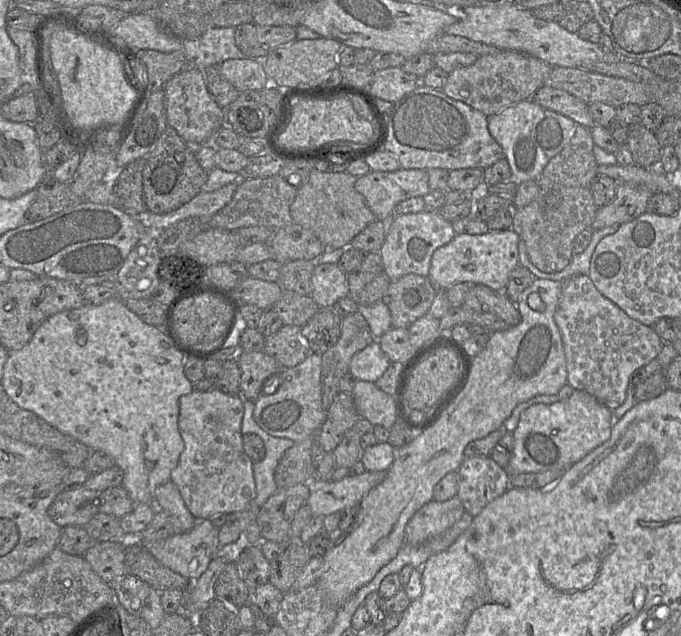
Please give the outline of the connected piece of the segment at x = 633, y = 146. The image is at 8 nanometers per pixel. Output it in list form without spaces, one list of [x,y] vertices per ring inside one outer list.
[[[641,123],[629,126],[626,144],[631,151],[635,164],[644,168],[657,166],[663,147],[657,140],[655,132]]]

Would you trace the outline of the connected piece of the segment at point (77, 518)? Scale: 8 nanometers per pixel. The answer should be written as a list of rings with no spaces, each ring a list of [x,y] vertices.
[[[69,486],[54,499],[48,515],[61,528],[84,527],[99,512],[99,494],[87,487]]]

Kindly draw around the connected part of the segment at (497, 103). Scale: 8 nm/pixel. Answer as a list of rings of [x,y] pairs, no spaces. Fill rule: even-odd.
[[[501,50],[492,55],[478,56],[474,64],[454,69],[447,76],[442,91],[451,99],[461,101],[487,117],[531,99],[544,86],[552,67],[533,56]]]

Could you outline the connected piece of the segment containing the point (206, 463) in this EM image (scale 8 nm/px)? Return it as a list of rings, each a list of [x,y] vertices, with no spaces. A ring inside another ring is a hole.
[[[214,387],[209,391],[194,389],[179,399],[178,428],[184,449],[171,481],[196,519],[210,519],[215,514],[232,514],[250,507],[256,496],[253,461],[243,448],[241,431],[244,399]]]

